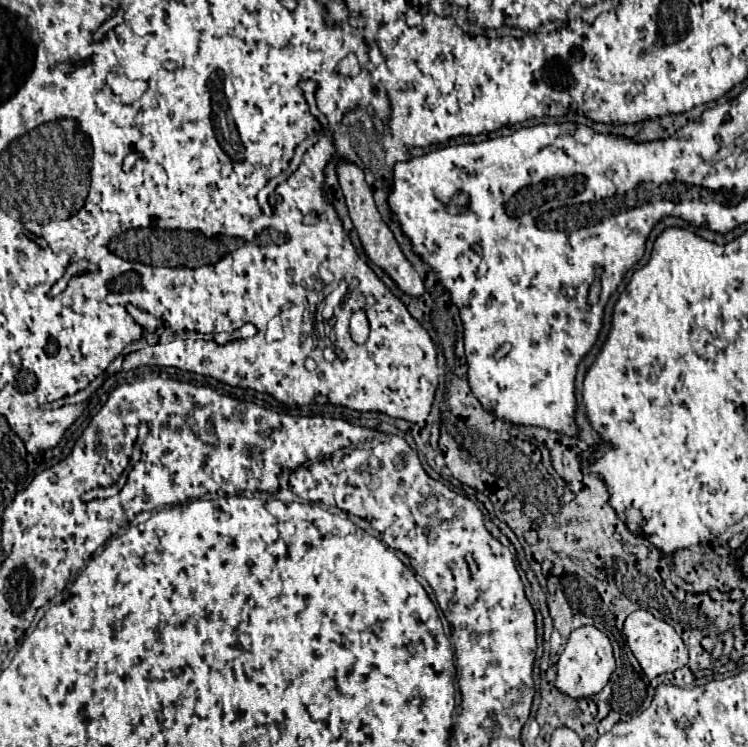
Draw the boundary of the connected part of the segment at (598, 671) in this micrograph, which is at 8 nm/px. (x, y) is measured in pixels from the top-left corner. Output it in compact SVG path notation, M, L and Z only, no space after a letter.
M581 626L571 632L565 650L557 660L555 688L573 700L591 698L607 686L607 674L613 672L615 672L615 658L609 638L595 626Z

